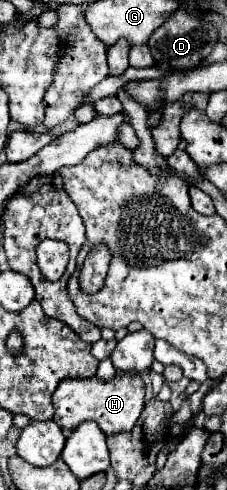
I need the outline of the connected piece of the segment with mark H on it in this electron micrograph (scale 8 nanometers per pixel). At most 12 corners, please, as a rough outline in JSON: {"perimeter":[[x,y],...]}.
{"perimeter":[[140,375],[60,381],[54,421],[128,433],[144,411]]}

